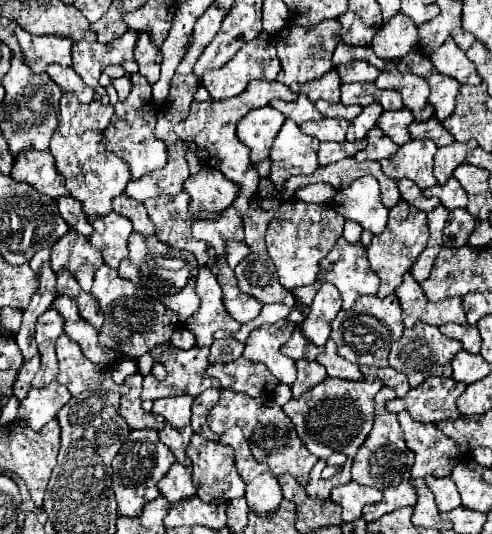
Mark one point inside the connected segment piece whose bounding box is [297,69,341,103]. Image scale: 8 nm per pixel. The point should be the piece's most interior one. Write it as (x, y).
(327, 87)

